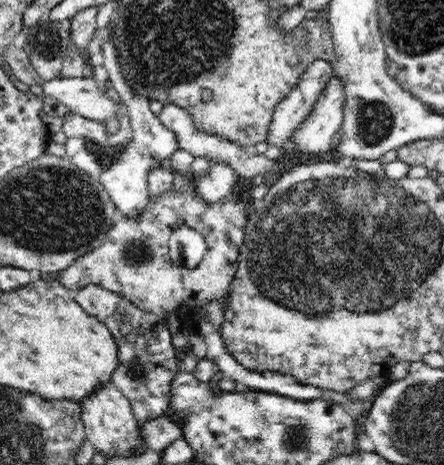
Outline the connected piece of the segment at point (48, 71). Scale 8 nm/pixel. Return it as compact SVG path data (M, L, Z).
M50 16L44 21L38 22L36 26L28 28L28 32L26 32L26 40L28 41L21 46L28 53L34 70L45 81L60 77L60 70L62 70L64 60L71 45L70 35L70 20L52 21Z

